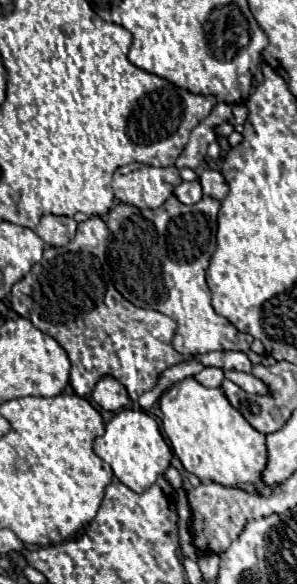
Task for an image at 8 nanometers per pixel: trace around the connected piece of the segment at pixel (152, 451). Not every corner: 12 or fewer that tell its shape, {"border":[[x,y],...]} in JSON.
{"border":[[120,410],[94,452],[134,492],[172,460],[158,422]]}

